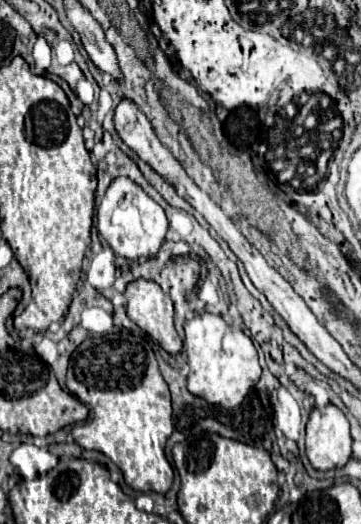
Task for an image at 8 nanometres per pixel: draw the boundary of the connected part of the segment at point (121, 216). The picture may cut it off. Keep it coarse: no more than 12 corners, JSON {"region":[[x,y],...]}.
{"region":[[133,181],[107,189],[97,229],[115,255],[153,257],[165,211]]}

